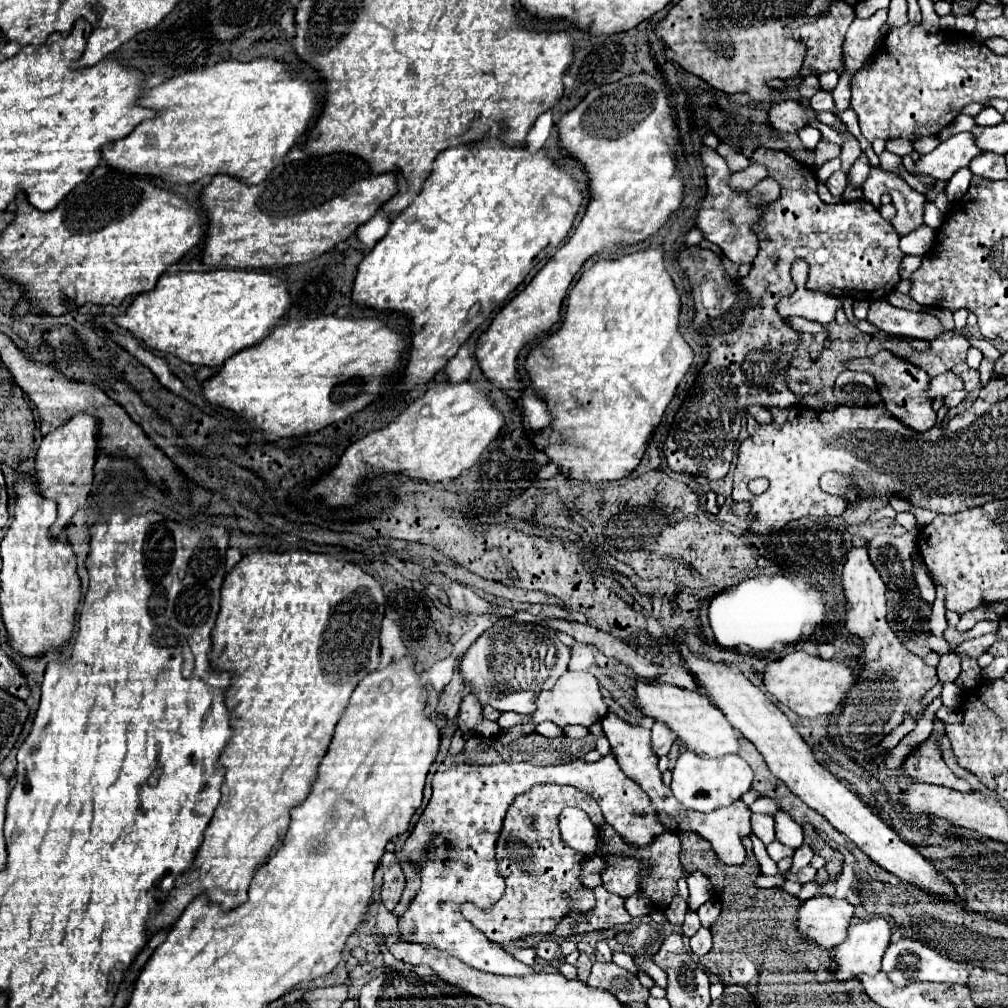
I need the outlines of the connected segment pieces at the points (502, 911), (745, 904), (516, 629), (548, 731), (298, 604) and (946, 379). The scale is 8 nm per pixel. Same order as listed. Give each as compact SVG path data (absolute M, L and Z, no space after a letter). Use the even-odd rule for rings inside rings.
M537 784L523 796L517 796L515 804L511 804L503 820L495 854L507 888L491 910L480 910L469 903L463 905L463 916L483 930L489 940L497 940L499 944L513 944L529 934L549 934L553 932L557 920L567 912L587 912L591 910L591 904L595 904L591 890L579 884L583 856L567 848L559 836L557 818L565 806L577 806L585 810L595 826L603 826L603 816L597 802L573 786ZM563 892L571 896L571 902L561 898Z
M683 832L683 834L679 834L679 838L681 838L681 854L679 854L679 856L681 856L681 866L683 866L689 874L693 874L693 872L701 872L701 874L705 874L705 876L709 878L709 882L713 884L713 888L715 888L715 896L719 898L717 902L721 904L721 914L719 914L719 918L711 924L713 948L711 948L705 956L701 956L701 960L699 960L711 974L721 976L725 984L743 984L743 986L755 986L755 984L779 984L779 982L825 982L825 980L827 980L825 974L829 972L827 968L829 968L831 960L825 960L825 958L829 958L829 956L823 956L821 952L817 952L817 950L825 950L825 948L819 948L819 946L813 944L811 940L803 938L803 934L801 934L799 928L797 928L797 912L799 912L799 906L801 906L801 900L799 900L799 898L787 894L787 892L781 890L781 888L775 888L775 890L757 888L757 886L755 886L755 880L761 876L761 872L759 872L759 864L757 864L757 862L753 862L753 864L743 864L743 866L725 866L725 864L715 864L715 862L711 864L711 862L705 860L705 850L701 850L701 838L699 838L695 832Z
M511 618L497 620L487 628L461 660L461 674L471 684L479 702L507 712L533 714L535 698L543 690L551 690L553 684L567 672L571 658L569 646L565 646L557 632L543 626L517 622Z
M545 721L538 724L535 728L535 732L548 738L555 738L564 734L563 729L551 721Z
M255 550L243 556L225 576L221 610L211 632L213 666L233 674L225 698L233 738L219 756L219 764L227 766L221 786L223 796L205 830L205 840L199 846L193 866L177 880L159 914L147 920L149 936L163 926L171 926L187 904L203 892L211 902L221 904L223 910L231 910L247 900L247 888L255 870L267 862L289 828L289 812L309 796L351 692L367 672L379 666L379 628L383 614L385 596L381 582L357 564L343 562L331 554Z
M951 370L941 374L941 376L935 376L931 380L931 398L939 398L939 396L945 396L949 394L951 390L963 390L963 380L959 376L955 376Z

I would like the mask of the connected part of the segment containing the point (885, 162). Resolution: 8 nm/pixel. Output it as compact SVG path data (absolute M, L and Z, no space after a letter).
M885 150L885 154L881 156L881 168L883 168L883 170L889 170L889 172L899 170L901 176L907 176L907 170L905 170L905 166L903 166L903 160L901 160L897 154L891 154L891 152L887 152L887 150Z

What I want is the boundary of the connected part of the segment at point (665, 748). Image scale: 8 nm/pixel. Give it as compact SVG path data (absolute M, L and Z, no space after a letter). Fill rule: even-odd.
M655 722L655 724L653 724L653 728L651 728L651 732L653 732L653 746L655 746L655 754L657 754L657 756L665 756L665 754L669 752L671 744L677 740L675 732L667 732L667 728L663 728L663 724L661 724L661 722Z

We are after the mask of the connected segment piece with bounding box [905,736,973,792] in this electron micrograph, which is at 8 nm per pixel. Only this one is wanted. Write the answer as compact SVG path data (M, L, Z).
M931 736L929 740L925 740L925 742L919 746L919 750L905 760L905 774L911 776L911 778L915 778L915 780L927 782L927 784L951 786L951 788L961 790L961 792L973 790L967 780L957 778L957 776L947 768L947 764L945 764L943 758L941 758L941 750L939 750L937 738L939 738L939 736Z

